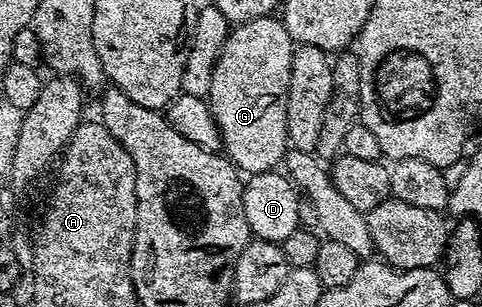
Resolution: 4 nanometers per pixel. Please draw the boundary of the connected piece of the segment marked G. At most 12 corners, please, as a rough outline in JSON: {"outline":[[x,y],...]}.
{"outline":[[273,16],[235,24],[208,100],[246,175],[288,152],[296,42]]}

